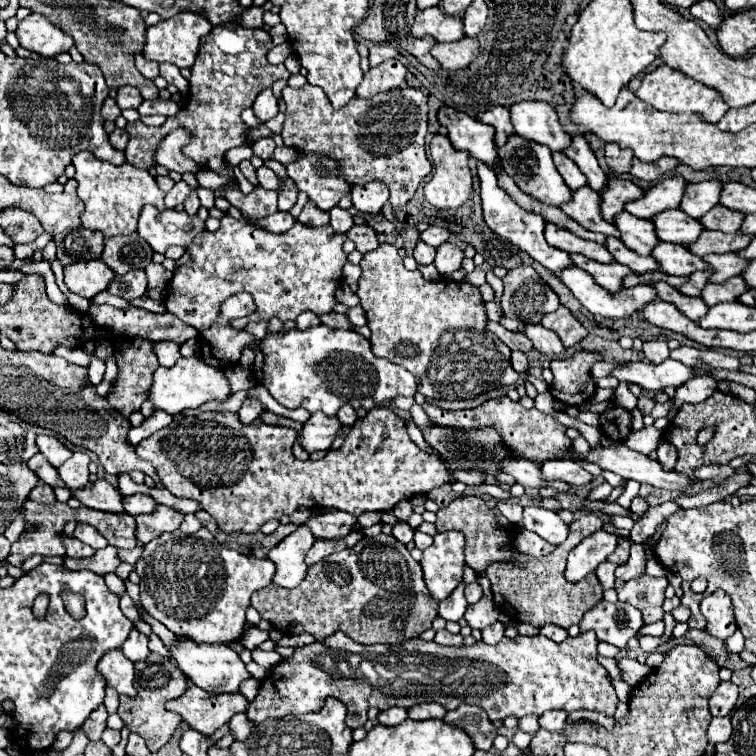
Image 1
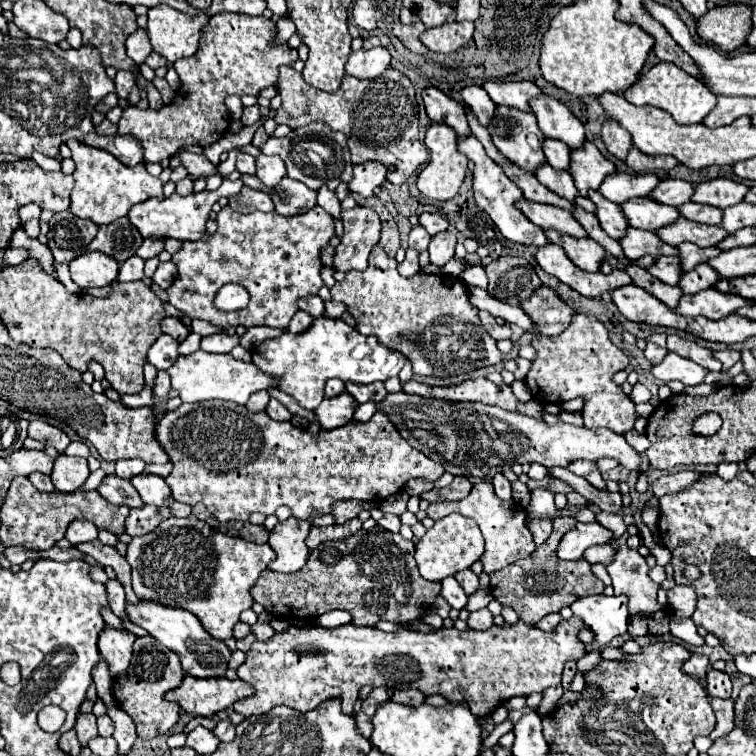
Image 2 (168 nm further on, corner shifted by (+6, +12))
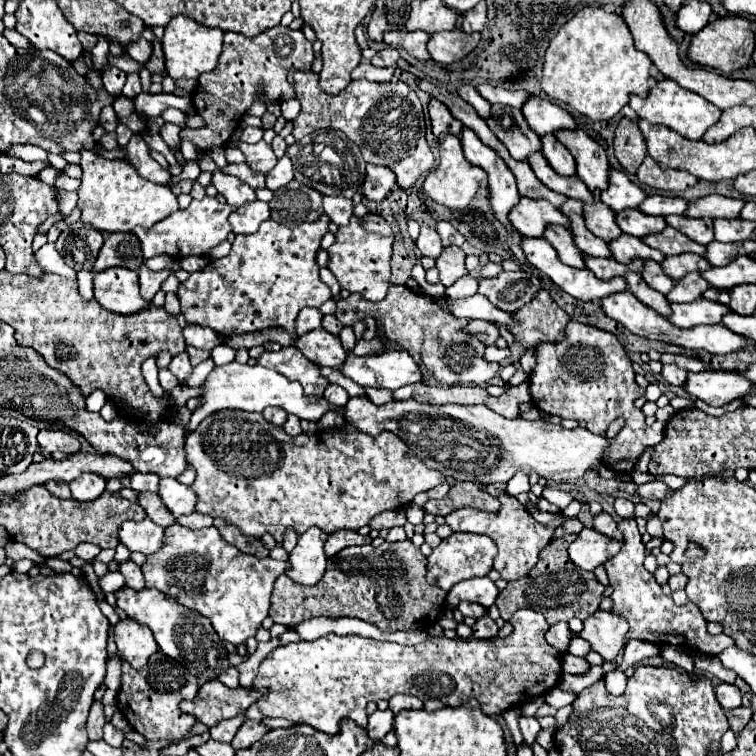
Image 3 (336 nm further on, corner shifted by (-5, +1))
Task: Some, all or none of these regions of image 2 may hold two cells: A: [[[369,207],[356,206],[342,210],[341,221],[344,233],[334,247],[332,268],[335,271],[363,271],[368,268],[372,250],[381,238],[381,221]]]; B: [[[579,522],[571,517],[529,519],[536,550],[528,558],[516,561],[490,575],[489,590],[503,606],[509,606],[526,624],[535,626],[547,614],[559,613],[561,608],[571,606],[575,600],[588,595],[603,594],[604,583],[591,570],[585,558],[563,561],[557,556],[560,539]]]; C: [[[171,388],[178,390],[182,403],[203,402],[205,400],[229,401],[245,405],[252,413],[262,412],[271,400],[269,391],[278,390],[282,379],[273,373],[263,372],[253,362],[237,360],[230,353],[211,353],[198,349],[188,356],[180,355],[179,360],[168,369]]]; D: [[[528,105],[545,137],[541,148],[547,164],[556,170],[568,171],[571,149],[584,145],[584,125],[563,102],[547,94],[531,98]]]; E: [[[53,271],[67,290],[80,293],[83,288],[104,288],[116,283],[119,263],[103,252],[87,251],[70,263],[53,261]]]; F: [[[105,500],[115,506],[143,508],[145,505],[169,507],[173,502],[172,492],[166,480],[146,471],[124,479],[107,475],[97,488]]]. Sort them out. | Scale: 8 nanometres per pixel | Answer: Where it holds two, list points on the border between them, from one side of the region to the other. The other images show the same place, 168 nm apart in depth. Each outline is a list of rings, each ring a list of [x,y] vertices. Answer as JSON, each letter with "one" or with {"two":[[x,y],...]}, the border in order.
{"A":"one","B":{"two":[[553,518],[552,529],[549,535],[537,546]]},"C":{"two":[[268,391],[256,391],[247,400],[245,405]]},"D":{"two":[[545,138],[559,139],[571,148]]},"E":{"two":[[68,263],[67,266],[71,279],[81,288]]},"F":{"two":[[131,479],[131,484],[145,504]]}}

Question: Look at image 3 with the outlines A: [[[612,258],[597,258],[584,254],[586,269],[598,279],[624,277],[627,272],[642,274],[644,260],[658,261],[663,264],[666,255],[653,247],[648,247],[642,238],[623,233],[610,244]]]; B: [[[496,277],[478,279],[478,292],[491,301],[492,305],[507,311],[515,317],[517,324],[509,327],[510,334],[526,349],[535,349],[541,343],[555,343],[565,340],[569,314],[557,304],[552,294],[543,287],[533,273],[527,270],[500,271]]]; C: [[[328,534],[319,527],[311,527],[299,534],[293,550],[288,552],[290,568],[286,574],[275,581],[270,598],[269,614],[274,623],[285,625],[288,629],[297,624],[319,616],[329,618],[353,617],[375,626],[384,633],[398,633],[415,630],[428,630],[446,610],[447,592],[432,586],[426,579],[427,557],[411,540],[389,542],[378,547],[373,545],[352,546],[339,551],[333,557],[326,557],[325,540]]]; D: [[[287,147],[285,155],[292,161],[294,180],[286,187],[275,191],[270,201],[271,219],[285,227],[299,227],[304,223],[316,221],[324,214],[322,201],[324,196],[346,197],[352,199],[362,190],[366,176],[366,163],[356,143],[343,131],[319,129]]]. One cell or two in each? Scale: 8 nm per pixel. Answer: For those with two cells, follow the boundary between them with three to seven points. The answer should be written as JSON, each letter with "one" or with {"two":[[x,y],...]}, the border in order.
{"A":{"two":[[612,258],[621,263],[628,263],[635,258],[643,260]]},"B":{"two":[[543,287],[529,302],[511,313]]},"C":{"two":[[328,558],[321,578],[314,584],[300,584],[292,580],[286,573]]},"D":{"two":[[294,180],[296,179],[324,195]]}}

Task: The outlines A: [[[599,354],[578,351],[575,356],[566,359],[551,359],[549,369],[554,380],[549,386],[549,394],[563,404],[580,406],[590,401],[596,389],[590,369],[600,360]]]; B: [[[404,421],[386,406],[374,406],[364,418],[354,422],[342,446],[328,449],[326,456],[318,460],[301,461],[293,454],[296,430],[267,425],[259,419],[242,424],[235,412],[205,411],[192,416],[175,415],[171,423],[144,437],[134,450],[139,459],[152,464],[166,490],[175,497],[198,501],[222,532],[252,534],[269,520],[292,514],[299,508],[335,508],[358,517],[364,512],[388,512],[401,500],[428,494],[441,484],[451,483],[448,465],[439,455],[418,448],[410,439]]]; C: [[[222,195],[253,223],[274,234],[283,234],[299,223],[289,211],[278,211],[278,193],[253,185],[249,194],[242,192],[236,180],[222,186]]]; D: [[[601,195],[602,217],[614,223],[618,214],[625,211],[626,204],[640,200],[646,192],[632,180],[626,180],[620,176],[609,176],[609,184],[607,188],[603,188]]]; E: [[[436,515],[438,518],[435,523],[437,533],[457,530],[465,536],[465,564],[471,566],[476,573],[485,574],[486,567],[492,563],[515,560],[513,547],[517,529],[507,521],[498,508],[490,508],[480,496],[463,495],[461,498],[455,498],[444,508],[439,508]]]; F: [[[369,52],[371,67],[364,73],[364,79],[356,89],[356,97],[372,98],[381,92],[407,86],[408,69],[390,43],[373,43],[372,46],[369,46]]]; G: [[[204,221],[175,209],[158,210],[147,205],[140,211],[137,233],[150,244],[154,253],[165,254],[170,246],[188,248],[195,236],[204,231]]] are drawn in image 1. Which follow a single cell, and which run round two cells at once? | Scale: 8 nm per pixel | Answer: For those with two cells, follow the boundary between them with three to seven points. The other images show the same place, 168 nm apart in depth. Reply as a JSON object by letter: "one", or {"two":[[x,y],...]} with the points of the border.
{"A":"one","B":"one","C":{"two":[[279,211],[274,211],[264,218],[254,218],[252,220]]},"D":"one","E":"one","F":{"two":[[398,58],[391,58],[371,67]]},"G":"one"}

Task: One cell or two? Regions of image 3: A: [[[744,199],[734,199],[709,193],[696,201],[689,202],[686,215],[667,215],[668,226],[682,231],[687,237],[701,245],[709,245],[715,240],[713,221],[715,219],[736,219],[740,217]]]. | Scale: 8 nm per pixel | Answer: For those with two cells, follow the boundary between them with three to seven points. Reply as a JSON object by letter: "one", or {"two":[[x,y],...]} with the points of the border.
{"A":{"two":[[685,215],[700,217],[714,219]]}}

